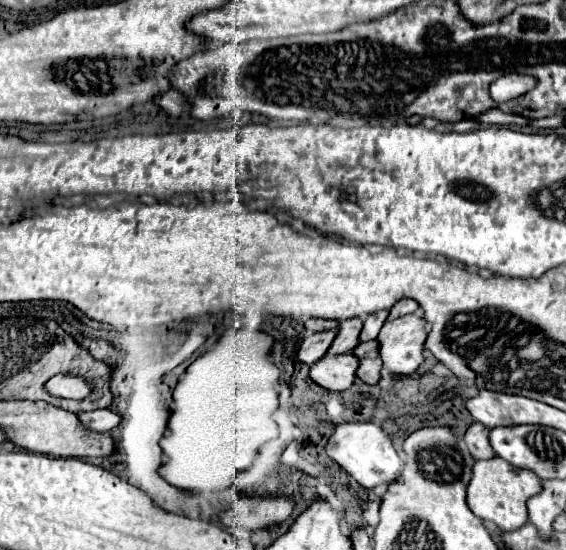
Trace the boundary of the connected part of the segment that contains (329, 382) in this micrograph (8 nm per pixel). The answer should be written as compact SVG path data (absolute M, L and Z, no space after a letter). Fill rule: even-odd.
M354 354L324 356L310 366L310 378L330 392L348 390L356 378L358 360Z

